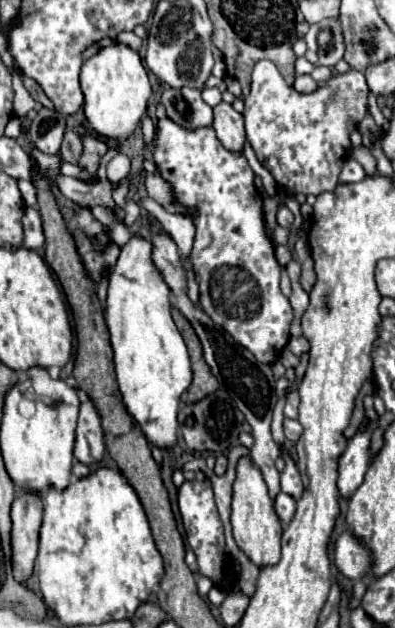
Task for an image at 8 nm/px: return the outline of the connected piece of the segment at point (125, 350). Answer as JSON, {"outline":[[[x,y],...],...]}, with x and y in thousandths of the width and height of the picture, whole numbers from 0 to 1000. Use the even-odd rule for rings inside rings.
{"outline":[[[337,377],[281,432],[266,514],[281,533],[296,613],[322,658],[347,670],[377,709],[433,715],[448,709],[448,654],[463,623],[484,613],[484,581],[468,543],[433,505],[433,460],[382,416],[382,384]]]}

